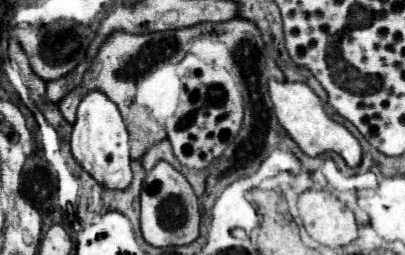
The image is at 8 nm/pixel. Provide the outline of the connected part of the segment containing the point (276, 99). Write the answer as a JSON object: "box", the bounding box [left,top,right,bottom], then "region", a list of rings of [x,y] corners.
{"box":[270,80,362,168],"region":[[[270,80],[270,98],[278,116],[278,122],[284,126],[284,130],[290,134],[290,138],[300,146],[300,150],[308,156],[318,156],[322,152],[336,152],[340,154],[350,168],[356,168],[362,160],[362,146],[354,138],[354,134],[342,126],[340,122],[332,120],[320,98],[312,92],[312,88],[304,82],[278,82]]]}

